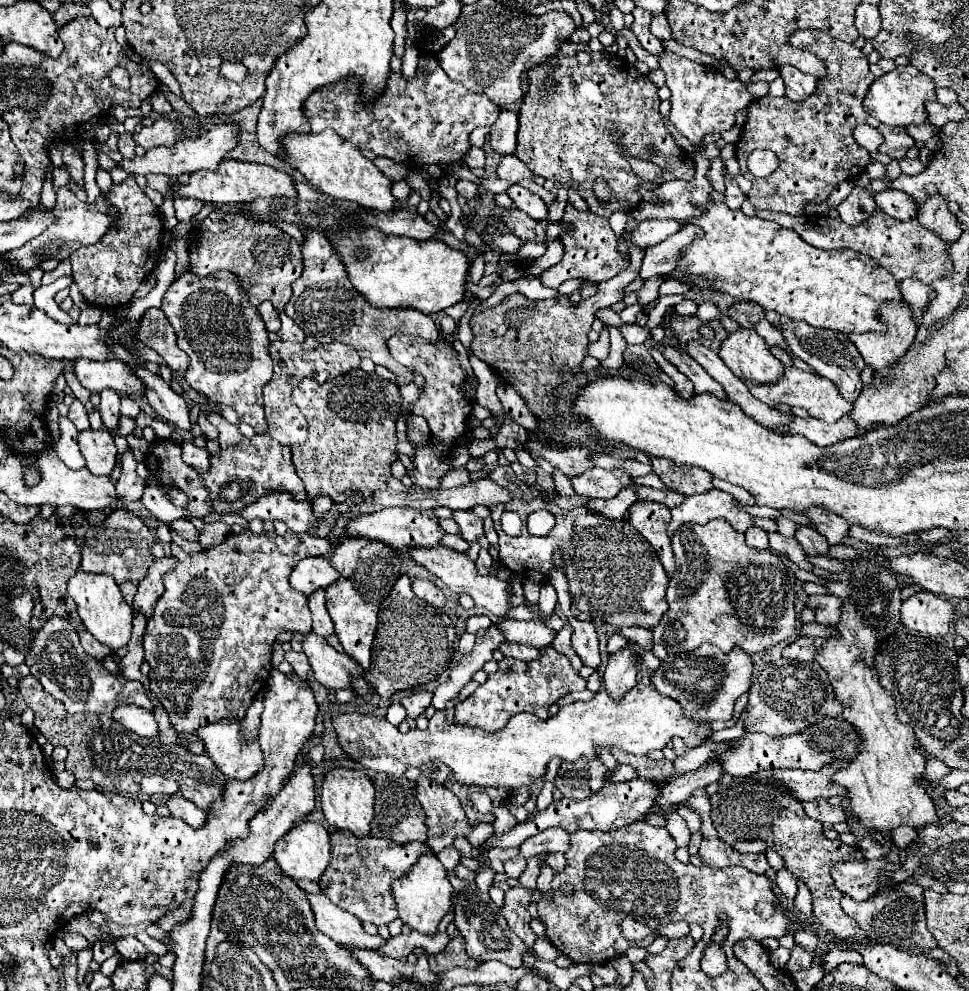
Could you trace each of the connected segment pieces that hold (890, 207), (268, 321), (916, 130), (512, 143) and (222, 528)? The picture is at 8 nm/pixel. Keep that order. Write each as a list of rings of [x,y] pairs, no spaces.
[[[884,190],[884,192],[878,192],[874,196],[878,208],[882,208],[888,216],[896,218],[896,220],[912,220],[918,216],[918,210],[920,210],[920,204],[904,194],[904,192],[898,192],[898,190]]]
[[[262,302],[262,304],[258,306],[258,310],[260,310],[262,318],[264,318],[264,324],[266,324],[268,332],[278,332],[278,330],[280,330],[280,318],[278,318],[276,308],[274,308],[270,302]]]
[[[924,124],[924,126],[908,126],[906,128],[908,134],[914,138],[914,140],[930,140],[934,134],[938,134],[938,128],[932,126],[932,124]]]
[[[502,110],[498,120],[490,128],[490,146],[498,154],[514,154],[516,152],[516,130],[518,130],[518,114],[514,110]]]
[[[214,522],[214,524],[206,524],[204,530],[200,530],[200,544],[202,548],[210,548],[214,544],[220,544],[226,534],[230,532],[230,526],[224,522]]]

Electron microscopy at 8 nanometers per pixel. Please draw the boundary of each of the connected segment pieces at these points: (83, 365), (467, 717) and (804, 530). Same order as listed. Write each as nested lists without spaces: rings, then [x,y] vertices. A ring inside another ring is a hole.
[[[74,360],[74,374],[80,384],[90,392],[102,392],[104,388],[114,388],[122,396],[144,396],[144,386],[136,374],[122,360]]]
[[[550,646],[542,650],[538,662],[528,664],[516,658],[502,658],[498,666],[498,672],[490,674],[488,680],[478,686],[470,698],[456,706],[456,722],[478,726],[486,732],[496,732],[504,728],[516,712],[530,712],[544,720],[548,718],[548,706],[554,704],[560,696],[586,688],[586,680],[580,678],[580,674],[572,668],[570,660]],[[506,668],[512,668],[512,672],[506,674]]]
[[[800,526],[796,532],[796,540],[800,542],[800,546],[808,556],[828,556],[830,552],[828,540],[824,540],[824,536],[820,536],[814,528]]]

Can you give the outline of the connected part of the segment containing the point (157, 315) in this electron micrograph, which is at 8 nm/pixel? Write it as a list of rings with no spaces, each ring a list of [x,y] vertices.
[[[150,308],[144,314],[142,326],[138,330],[138,338],[144,346],[156,350],[172,370],[176,370],[180,374],[186,372],[188,362],[190,362],[188,354],[178,348],[176,334],[172,332],[170,322],[160,308]]]

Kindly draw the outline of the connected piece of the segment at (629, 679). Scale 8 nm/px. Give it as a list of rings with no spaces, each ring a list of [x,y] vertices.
[[[628,646],[610,654],[604,670],[604,688],[610,692],[612,698],[624,696],[636,684],[638,664],[642,664],[640,654],[632,652],[632,648]]]

